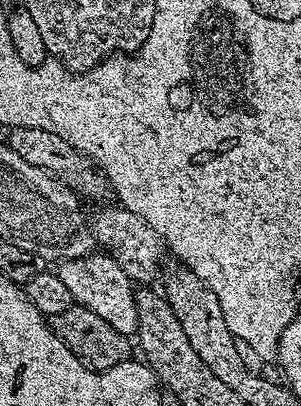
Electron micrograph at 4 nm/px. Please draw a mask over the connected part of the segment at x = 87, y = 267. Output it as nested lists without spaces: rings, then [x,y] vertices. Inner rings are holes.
[[[102,251],[89,252],[84,257],[60,262],[55,271],[64,280],[72,300],[89,311],[97,311],[109,327],[128,335],[138,331],[137,303],[135,302],[136,286],[129,275],[121,271],[121,267],[113,258]]]

